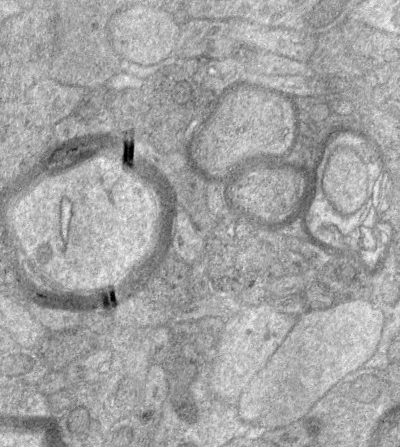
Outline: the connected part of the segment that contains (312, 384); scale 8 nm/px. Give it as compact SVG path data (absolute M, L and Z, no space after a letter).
M357 299L342 303L337 303L336 305L321 310L309 310L306 313L302 314L300 317L297 317L298 320L287 335L283 343L279 346L279 348L275 351L275 353L269 358L266 365L252 378L246 388L243 390L239 399L236 403L236 408L239 417L244 422L251 424L255 431L276 429L288 426L298 420L304 420L308 412L311 408L321 399L323 398L329 390L334 387L342 378L346 375L362 368L364 364L371 359L371 357L375 354L379 342L382 337L382 331L384 327L384 314L383 312L375 306L370 300Z

